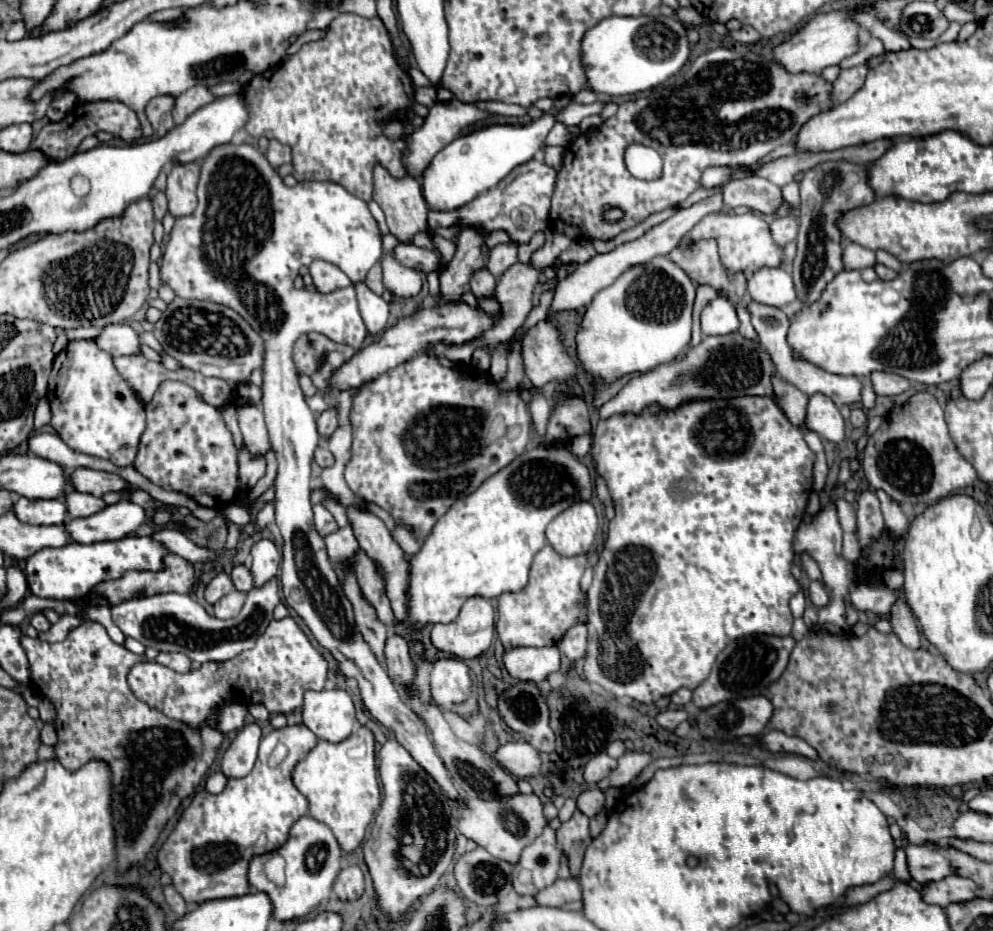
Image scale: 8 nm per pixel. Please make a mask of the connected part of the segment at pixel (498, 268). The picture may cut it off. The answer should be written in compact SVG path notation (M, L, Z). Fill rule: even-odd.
M508 242L508 244L498 244L496 248L492 248L486 266L488 270L492 270L494 276L502 276L506 268L510 268L514 262L518 262L518 244Z

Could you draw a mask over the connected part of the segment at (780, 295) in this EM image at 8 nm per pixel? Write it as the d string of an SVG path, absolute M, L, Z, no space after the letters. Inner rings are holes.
M762 266L750 276L748 294L752 296L752 300L776 308L782 308L792 300L796 300L790 272L784 268L770 268L770 266Z

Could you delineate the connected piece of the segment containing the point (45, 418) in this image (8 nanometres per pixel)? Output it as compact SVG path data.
M44 396L44 398L38 400L38 406L36 406L34 428L42 428L42 426L46 426L48 422L50 422L50 404L48 404L48 400L46 400L46 396Z

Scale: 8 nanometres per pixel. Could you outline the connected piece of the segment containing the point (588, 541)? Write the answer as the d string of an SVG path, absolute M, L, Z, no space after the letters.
M576 502L560 512L546 528L546 538L562 556L588 554L598 530L596 510L590 502Z

